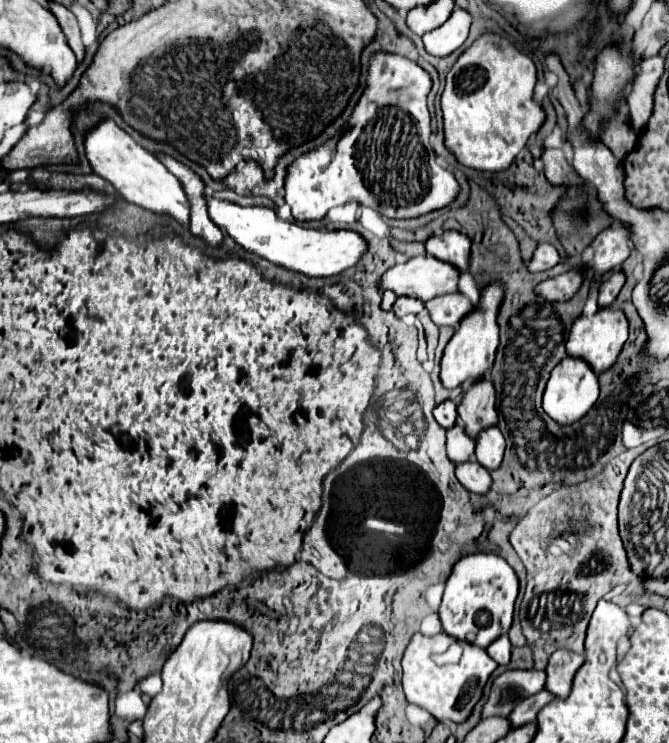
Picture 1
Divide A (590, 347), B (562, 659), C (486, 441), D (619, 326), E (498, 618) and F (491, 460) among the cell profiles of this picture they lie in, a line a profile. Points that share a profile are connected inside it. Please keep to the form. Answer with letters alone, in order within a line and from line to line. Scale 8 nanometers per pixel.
A D
B
C F
E

